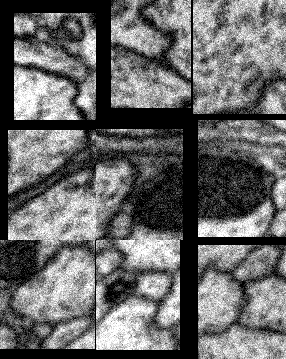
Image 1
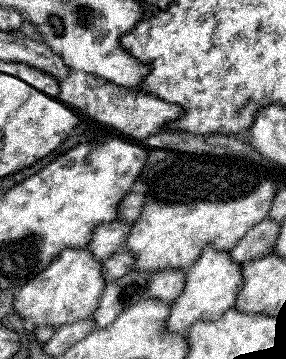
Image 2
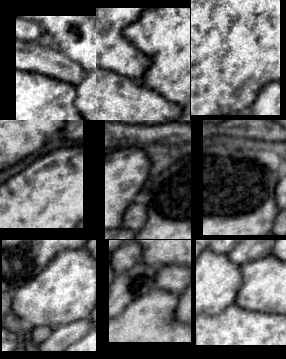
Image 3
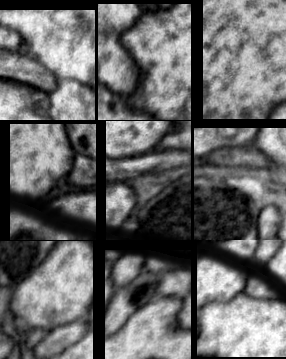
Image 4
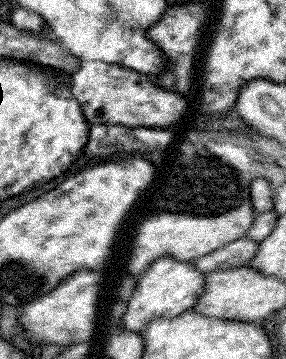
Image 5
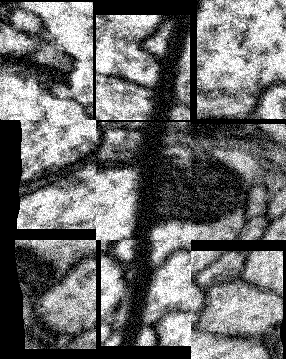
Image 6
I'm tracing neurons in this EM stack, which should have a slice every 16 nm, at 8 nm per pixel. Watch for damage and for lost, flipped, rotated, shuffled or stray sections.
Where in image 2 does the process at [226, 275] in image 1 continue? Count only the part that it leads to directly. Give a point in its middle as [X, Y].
[212, 287]

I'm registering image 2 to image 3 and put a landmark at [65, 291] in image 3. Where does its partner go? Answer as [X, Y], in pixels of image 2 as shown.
[66, 291]

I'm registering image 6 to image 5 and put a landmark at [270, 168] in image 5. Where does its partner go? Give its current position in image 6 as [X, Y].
[274, 174]

